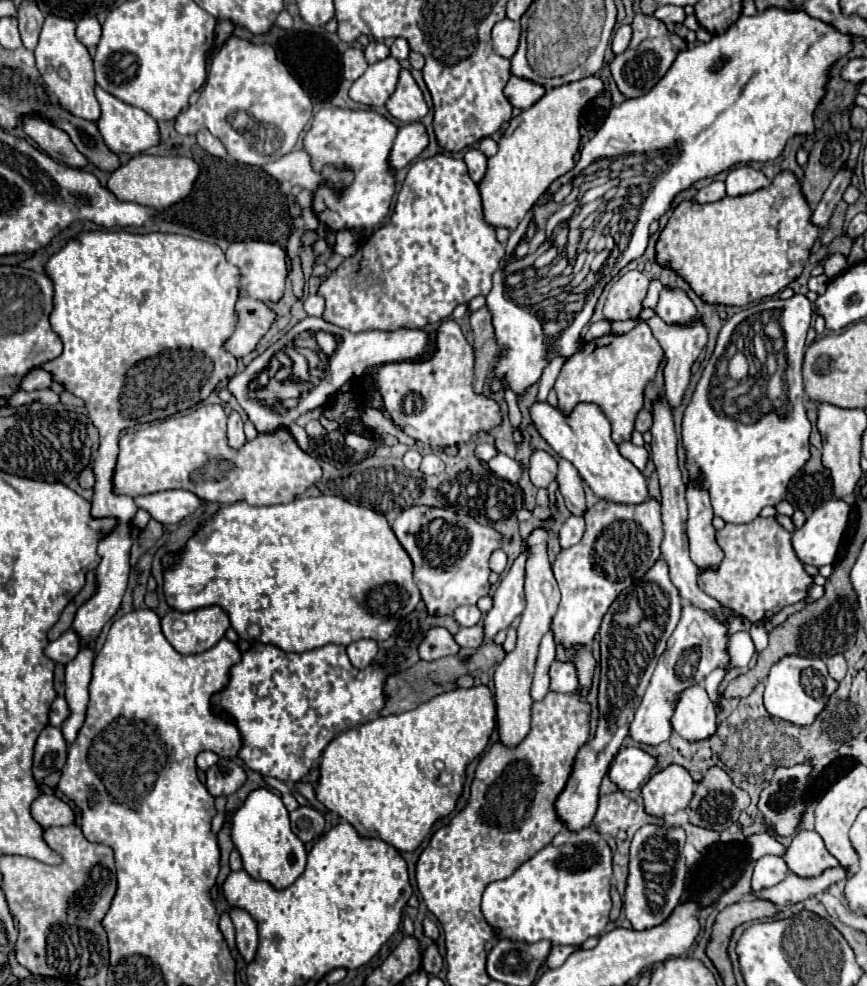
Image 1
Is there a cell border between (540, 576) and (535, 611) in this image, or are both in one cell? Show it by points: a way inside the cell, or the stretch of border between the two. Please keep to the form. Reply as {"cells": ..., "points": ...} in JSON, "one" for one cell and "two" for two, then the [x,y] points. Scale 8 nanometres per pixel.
{"cells":"one","points":[[533,608]]}

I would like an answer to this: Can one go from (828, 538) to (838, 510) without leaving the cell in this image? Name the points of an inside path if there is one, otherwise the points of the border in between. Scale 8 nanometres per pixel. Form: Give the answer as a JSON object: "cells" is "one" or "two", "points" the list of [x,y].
{"cells":"one","points":[[836,524]]}

